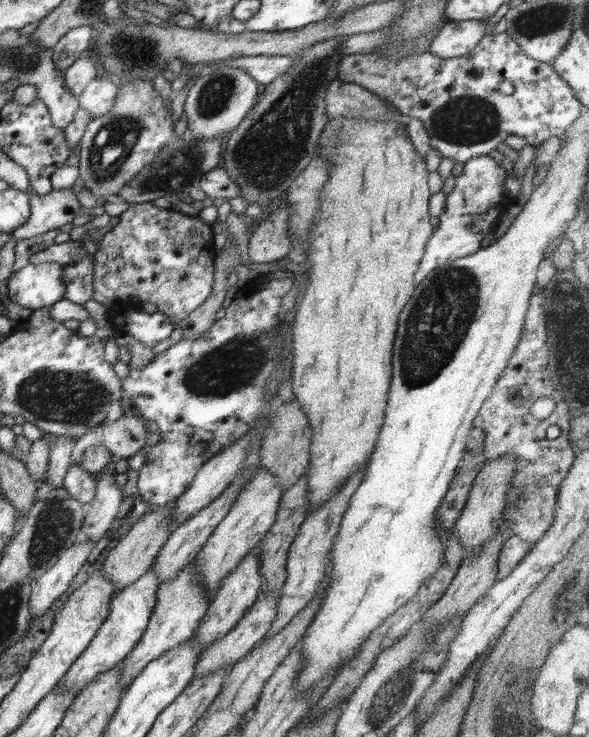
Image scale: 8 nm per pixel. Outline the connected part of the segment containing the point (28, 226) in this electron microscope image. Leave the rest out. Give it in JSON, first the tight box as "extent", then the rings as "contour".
{"extent":[11,188,82,240],"contour":[[[71,188],[53,190],[45,195],[30,192],[30,216],[28,220],[11,232],[18,240],[40,236],[48,230],[54,230],[72,223],[82,207]]]}

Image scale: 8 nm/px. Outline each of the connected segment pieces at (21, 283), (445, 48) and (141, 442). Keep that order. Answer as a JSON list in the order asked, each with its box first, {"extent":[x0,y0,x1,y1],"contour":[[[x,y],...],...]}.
[{"extent":[7,262,64,311],"contour":[[[29,262],[20,270],[14,271],[9,278],[7,299],[33,311],[59,303],[64,304],[64,267],[64,264],[55,262]]]},{"extent":[429,21,485,59],"contour":[[[449,21],[433,38],[429,52],[444,59],[465,56],[476,48],[485,35],[484,21]]]},{"extent":[100,409,149,459],"contour":[[[134,409],[124,413],[116,421],[102,423],[100,427],[105,438],[104,446],[115,459],[133,457],[146,446],[146,437],[149,433],[147,424]]]}]

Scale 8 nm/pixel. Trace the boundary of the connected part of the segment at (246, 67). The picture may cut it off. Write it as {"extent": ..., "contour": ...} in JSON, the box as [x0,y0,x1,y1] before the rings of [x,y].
{"extent":[229,56,298,85],"contour":[[[240,56],[229,60],[234,68],[242,68],[258,84],[268,85],[288,72],[298,56]]]}

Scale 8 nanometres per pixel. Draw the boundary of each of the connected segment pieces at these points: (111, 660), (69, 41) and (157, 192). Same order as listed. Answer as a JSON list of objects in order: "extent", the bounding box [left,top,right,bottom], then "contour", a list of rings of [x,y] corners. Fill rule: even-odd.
[{"extent":[57,568,158,692],"contour":[[[150,568],[146,575],[142,575],[134,584],[127,586],[124,590],[117,592],[109,602],[109,613],[104,623],[98,629],[94,639],[84,649],[84,652],[71,664],[68,672],[57,685],[59,690],[75,690],[80,692],[86,688],[99,674],[120,665],[121,662],[132,652],[138,644],[143,632],[149,624],[150,615],[156,606],[156,591],[158,571]],[[156,572],[156,575],[154,575]]]},{"extent":[52,25,92,71],"contour":[[[90,25],[72,28],[72,31],[68,31],[53,48],[52,59],[54,59],[56,68],[60,68],[60,71],[66,71],[66,68],[81,58],[82,52],[88,50],[92,42]]]},{"extent":[117,128,224,203],"contour":[[[188,128],[183,137],[175,137],[168,142],[158,153],[158,157],[152,159],[152,162],[133,176],[130,182],[121,186],[117,199],[128,203],[152,203],[156,198],[171,199],[171,192],[180,195],[186,186],[196,187],[207,172],[220,164],[220,146],[224,140],[224,134],[214,138],[194,138]]]}]

